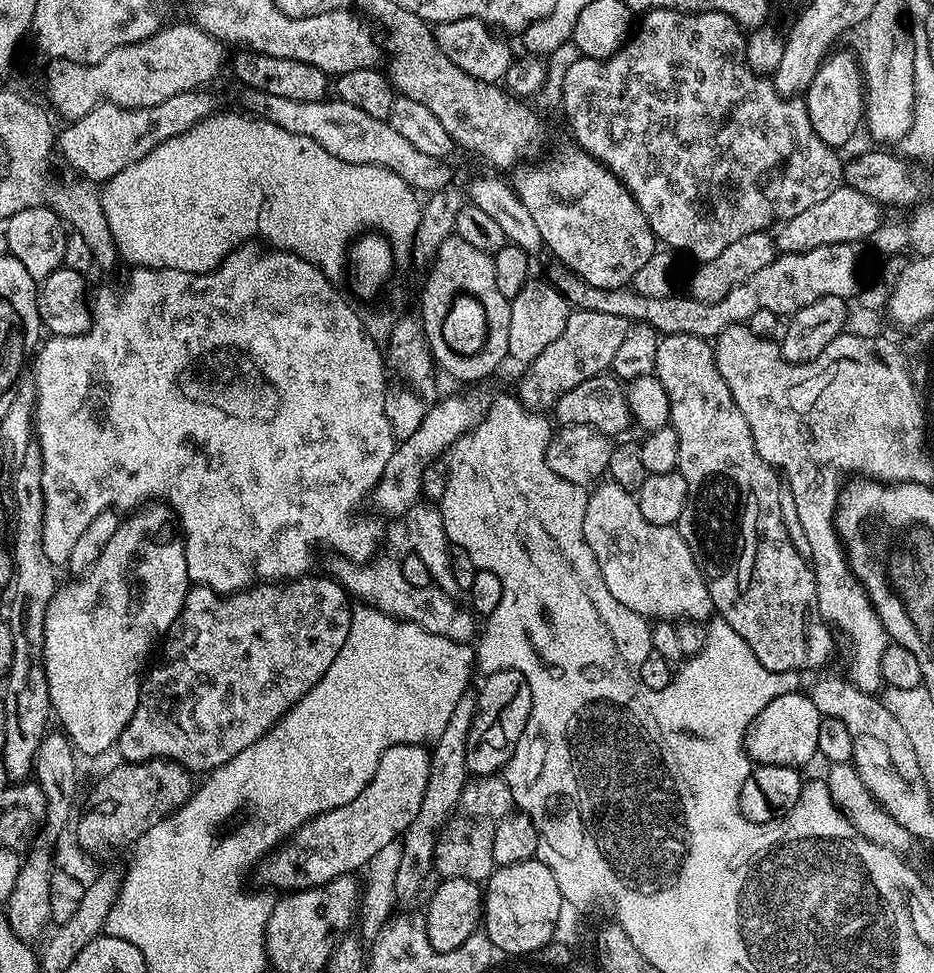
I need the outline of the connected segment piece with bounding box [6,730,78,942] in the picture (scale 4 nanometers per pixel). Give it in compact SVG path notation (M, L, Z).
M60 730L49 731L36 751L34 782L42 790L42 794L46 794L48 819L44 821L44 827L27 849L20 866L18 882L14 882L14 890L6 902L8 925L14 930L14 934L25 942L33 942L32 940L38 939L40 935L43 937L44 927L52 920L50 910L50 878L54 871L52 855L56 852L56 843L59 842L64 827L67 824L69 827L74 816L72 799L76 796L76 758L78 759L76 748L68 736Z

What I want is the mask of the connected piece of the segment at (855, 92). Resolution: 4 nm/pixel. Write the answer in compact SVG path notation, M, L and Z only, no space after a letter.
M833 51L821 63L818 74L814 74L814 82L810 82L808 91L802 99L810 114L810 126L814 126L814 134L822 138L831 148L843 149L843 144L852 140L856 131L861 131L862 121L866 116L866 92L862 87L862 68L848 52Z

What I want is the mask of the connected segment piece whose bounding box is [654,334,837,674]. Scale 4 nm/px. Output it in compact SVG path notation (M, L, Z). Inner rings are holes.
M694 334L660 336L654 375L666 386L666 398L670 398L670 426L678 434L678 470L686 478L686 506L678 527L704 575L713 609L745 640L767 670L804 674L807 668L822 667L831 658L837 637L820 613L816 574L791 541L779 505L781 477L758 454L750 422L738 410L738 402L718 370L713 345Z

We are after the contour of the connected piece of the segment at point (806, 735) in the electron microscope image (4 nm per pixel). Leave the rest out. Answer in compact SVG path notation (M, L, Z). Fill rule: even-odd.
M797 690L782 694L776 697L764 710L759 712L754 718L754 722L748 728L747 734L744 735L744 750L748 754L748 759L757 765L773 764L774 766L786 766L797 770L803 769L803 764L808 764L812 759L817 759L818 753L818 726L821 722L820 711L814 706L811 695Z

